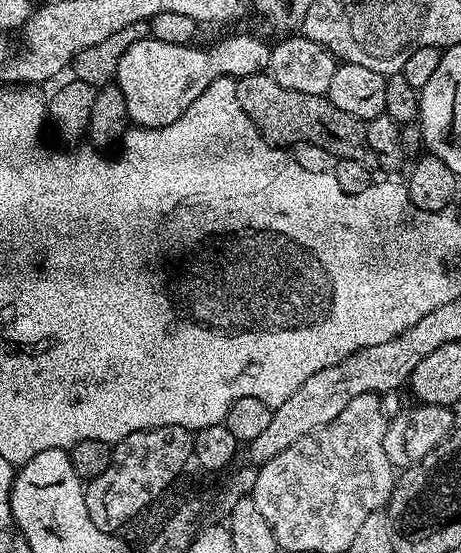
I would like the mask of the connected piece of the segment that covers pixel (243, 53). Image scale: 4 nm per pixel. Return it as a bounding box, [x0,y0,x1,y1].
[114,33,269,128]

